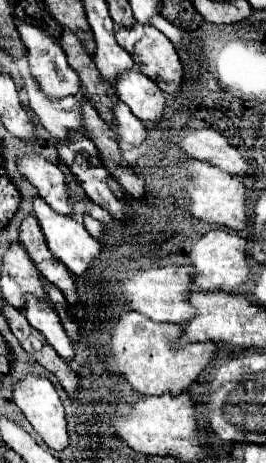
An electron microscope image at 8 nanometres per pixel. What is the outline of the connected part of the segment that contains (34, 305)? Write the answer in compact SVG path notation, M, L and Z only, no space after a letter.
M35 297L27 299L27 305L23 309L25 317L29 319L29 323L39 329L39 333L43 333L43 337L47 339L47 343L63 357L63 359L75 359L75 349L73 343L69 341L59 315L55 313L55 309L49 303L41 303Z

